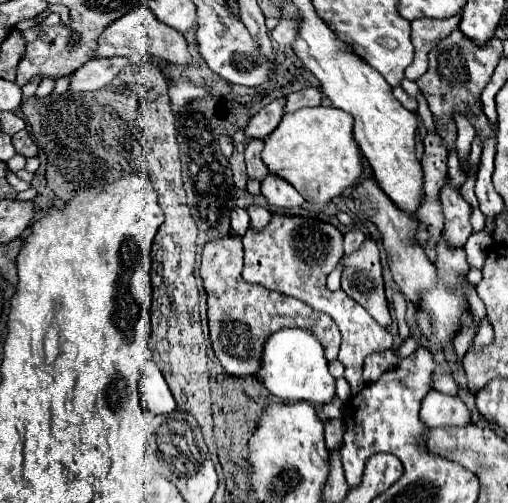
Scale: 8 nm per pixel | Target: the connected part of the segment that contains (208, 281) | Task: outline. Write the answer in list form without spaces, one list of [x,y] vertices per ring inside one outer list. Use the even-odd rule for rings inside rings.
[[[225,236],[213,242],[207,242],[203,248],[201,260],[201,280],[207,292],[207,318],[209,318],[209,336],[213,342],[213,352],[219,358],[225,372],[233,376],[253,376],[257,366],[261,366],[261,350],[265,338],[281,328],[305,328],[313,332],[325,348],[327,362],[337,360],[341,334],[337,324],[323,312],[313,310],[311,306],[277,292],[261,290],[261,286],[249,286],[241,282],[243,266],[243,246],[241,236]]]

